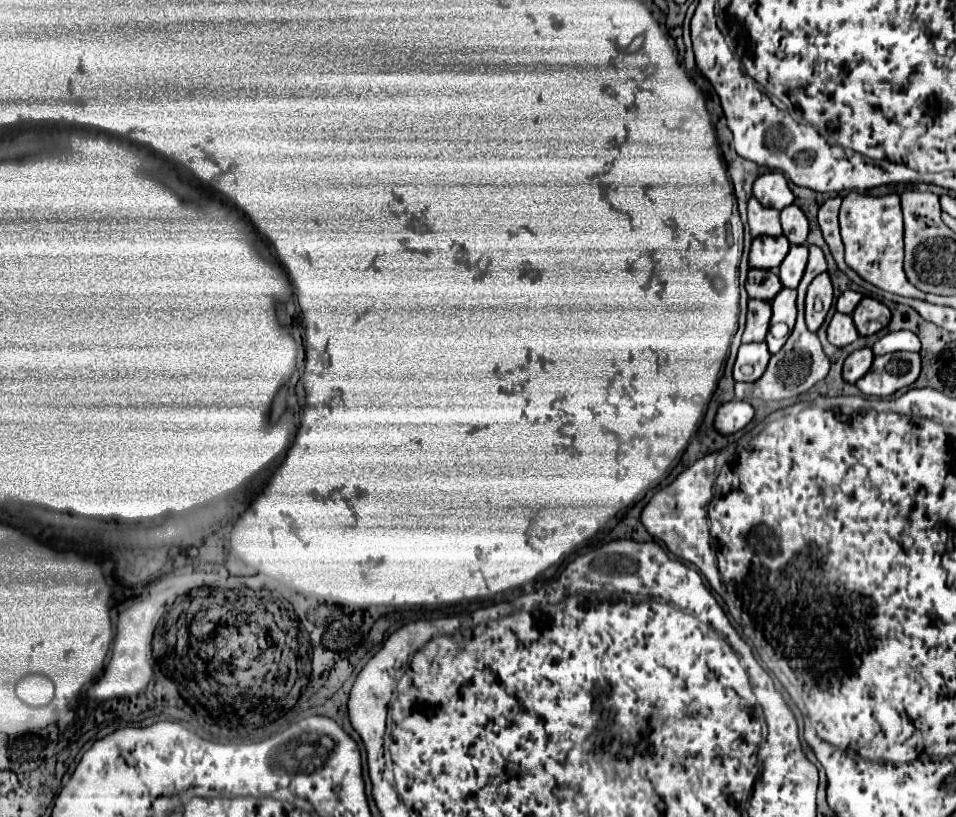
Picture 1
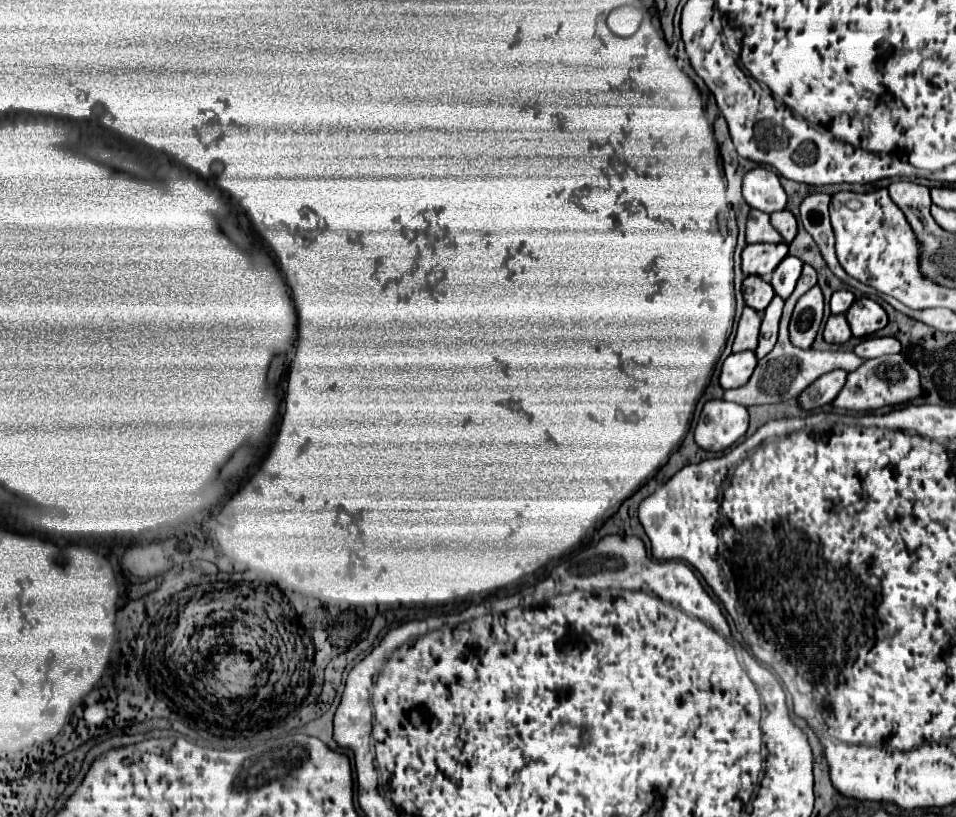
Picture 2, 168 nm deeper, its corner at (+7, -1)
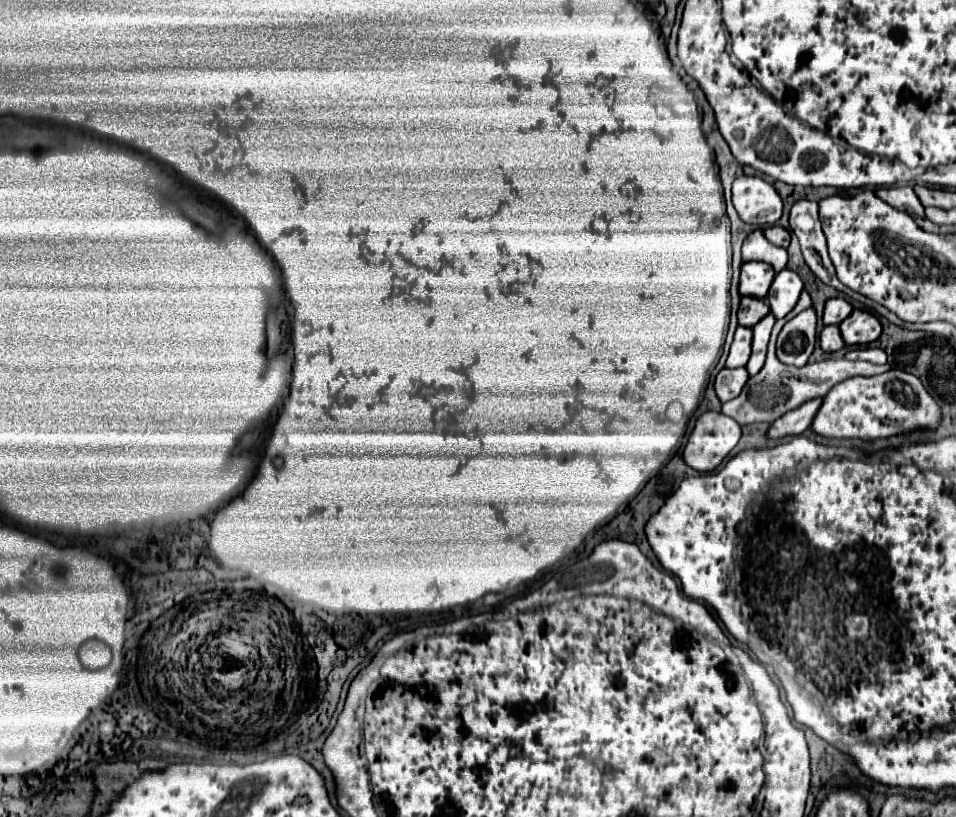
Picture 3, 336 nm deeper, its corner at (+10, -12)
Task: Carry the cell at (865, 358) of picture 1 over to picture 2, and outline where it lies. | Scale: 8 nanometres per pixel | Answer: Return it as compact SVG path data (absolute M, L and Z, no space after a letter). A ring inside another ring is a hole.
M834 370L830 374L824 374L822 378L818 378L812 386L808 386L800 394L800 398L798 398L800 404L806 410L814 410L814 408L820 408L820 406L832 402L838 396L838 392L842 390L846 378L848 378L846 370Z

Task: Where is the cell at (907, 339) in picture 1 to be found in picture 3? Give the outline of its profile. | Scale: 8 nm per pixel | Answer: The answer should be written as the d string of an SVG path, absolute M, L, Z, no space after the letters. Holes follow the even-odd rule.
M877 347L853 349L853 351L849 351L845 357L847 357L847 359L863 359L863 361L877 363L877 365L883 365L883 363L887 363L887 355L883 353L883 349L877 349Z

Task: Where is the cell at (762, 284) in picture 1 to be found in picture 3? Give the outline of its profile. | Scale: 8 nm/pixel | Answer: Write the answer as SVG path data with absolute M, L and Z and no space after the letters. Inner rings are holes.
M743 297L737 317L739 317L739 325L743 327L753 327L755 323L759 323L765 315L769 313L769 307L763 299L755 299L755 297Z

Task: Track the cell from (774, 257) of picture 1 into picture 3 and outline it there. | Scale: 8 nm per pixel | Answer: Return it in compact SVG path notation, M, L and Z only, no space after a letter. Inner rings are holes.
M759 261L743 263L739 293L745 297L763 299L771 287L771 283L773 283L773 277L775 277L775 271L771 269L771 265L765 265Z

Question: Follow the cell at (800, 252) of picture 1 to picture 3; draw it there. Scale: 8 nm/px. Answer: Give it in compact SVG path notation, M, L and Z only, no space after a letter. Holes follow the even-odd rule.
M783 269L781 273L775 275L769 295L765 297L775 319L783 319L797 305L801 291L803 291L803 281L799 279L797 273Z

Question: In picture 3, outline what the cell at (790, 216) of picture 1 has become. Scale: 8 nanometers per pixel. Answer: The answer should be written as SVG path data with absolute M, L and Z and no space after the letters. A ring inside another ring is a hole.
M779 225L765 227L765 229L763 229L763 235L765 235L767 241L771 241L771 243L777 245L777 247L783 247L783 249L789 247L789 237L791 237L791 235L789 235L787 229L783 229L783 227L779 227Z

